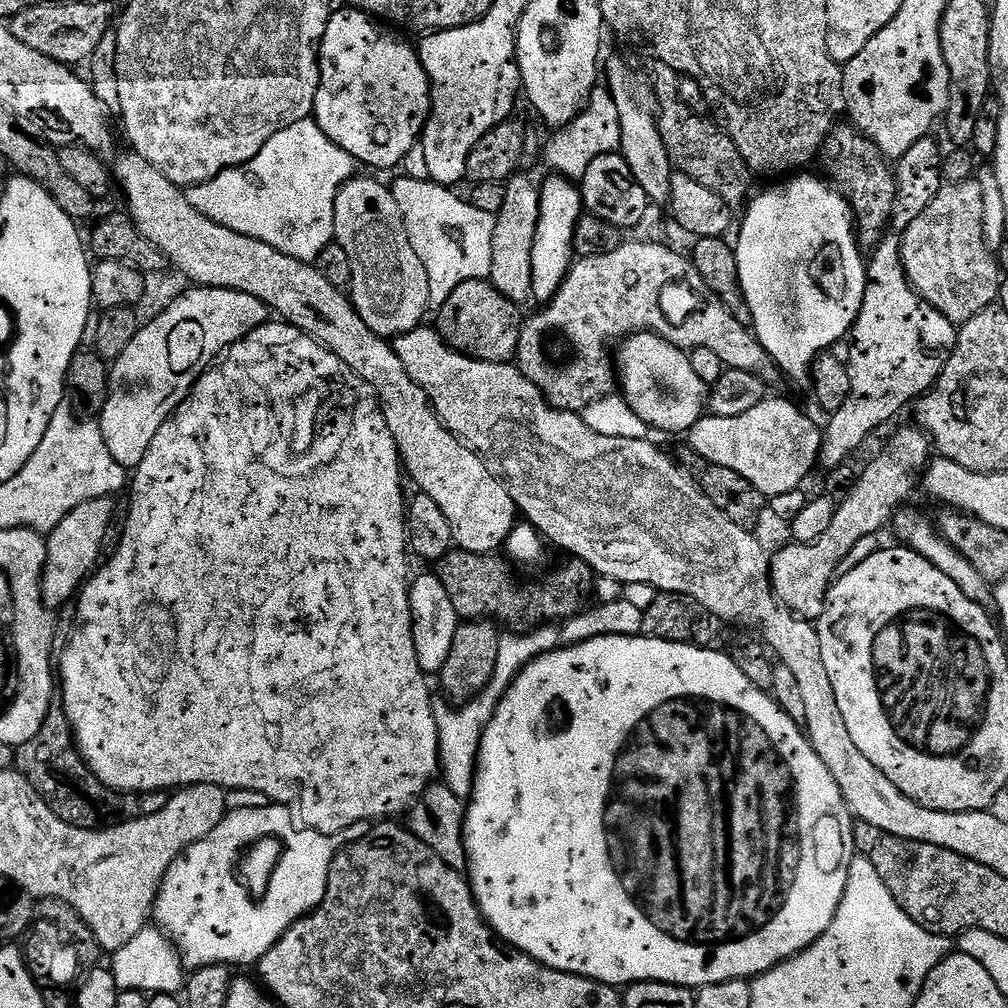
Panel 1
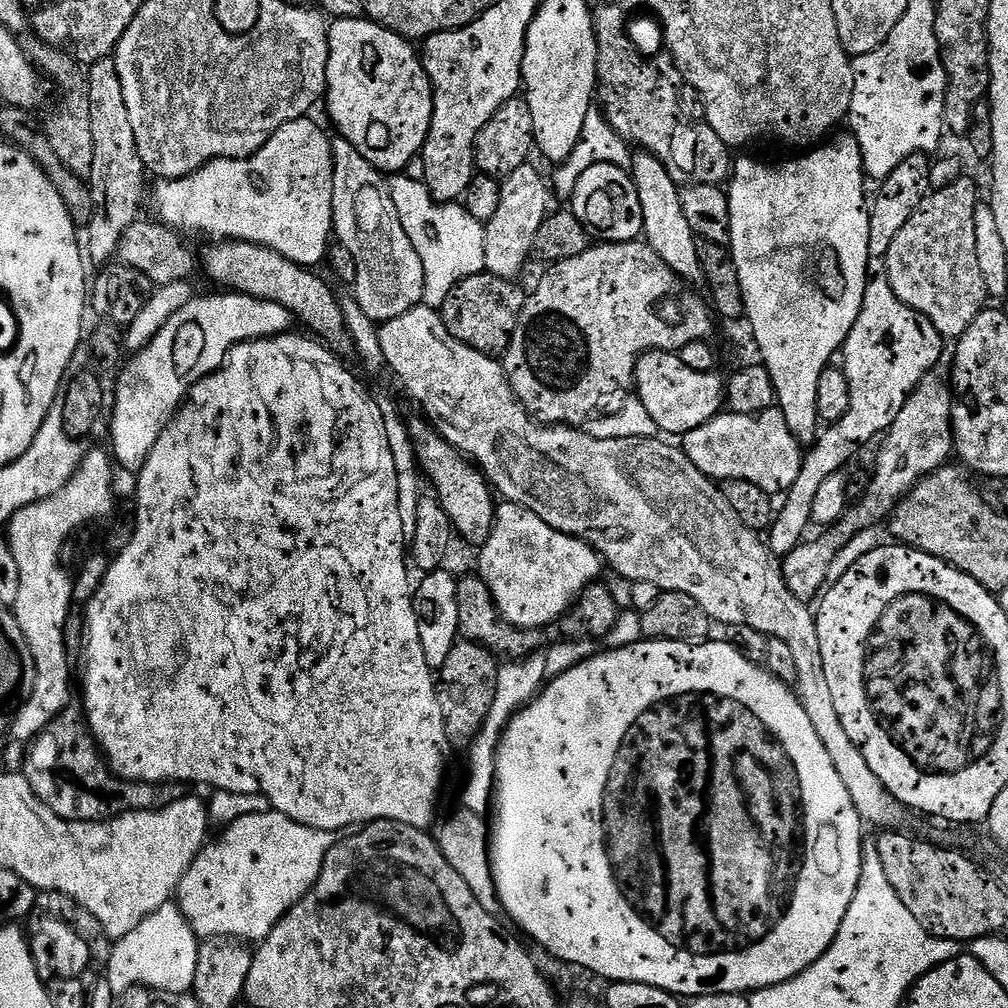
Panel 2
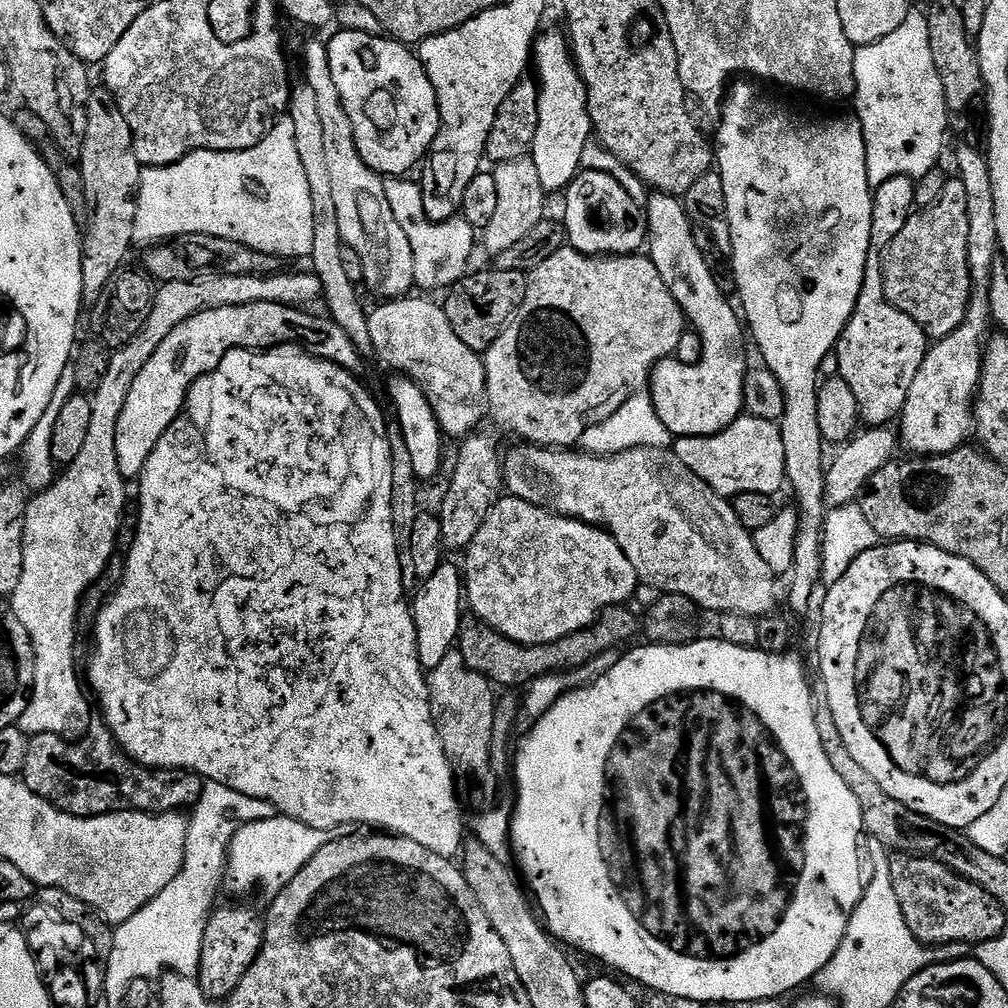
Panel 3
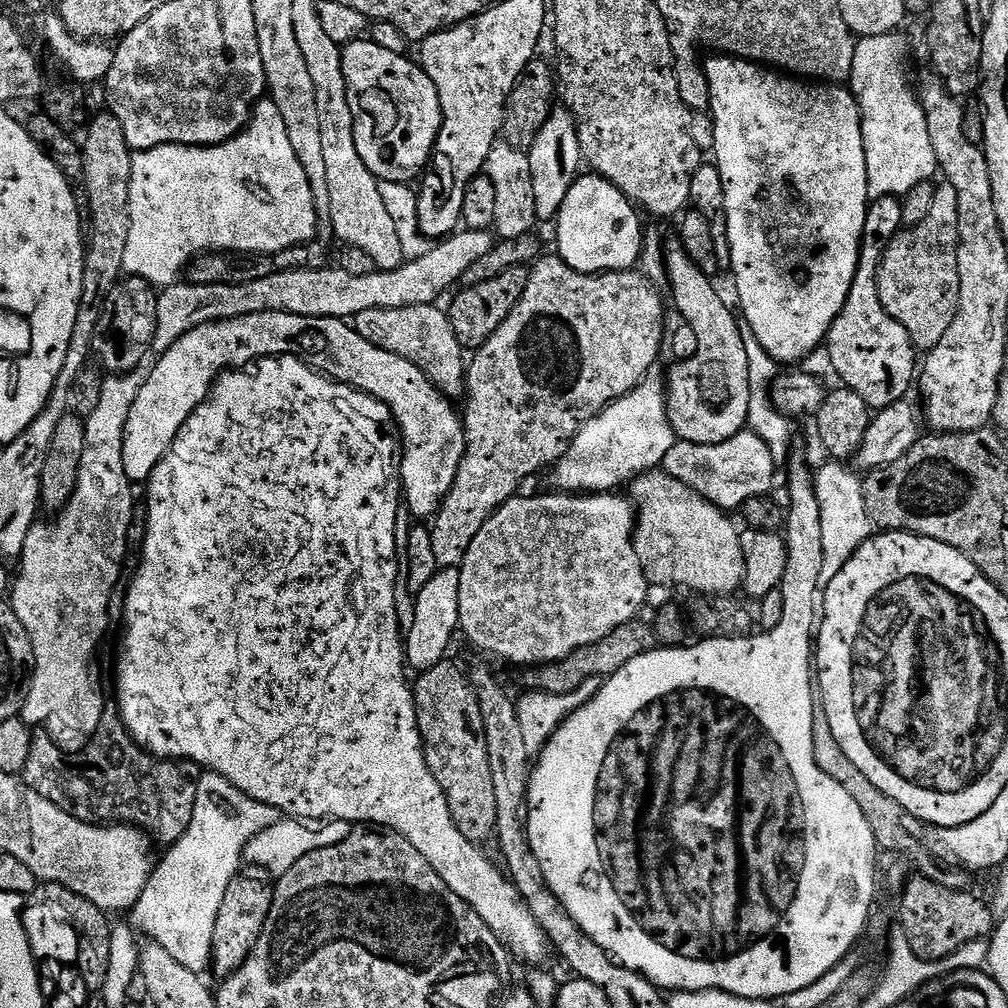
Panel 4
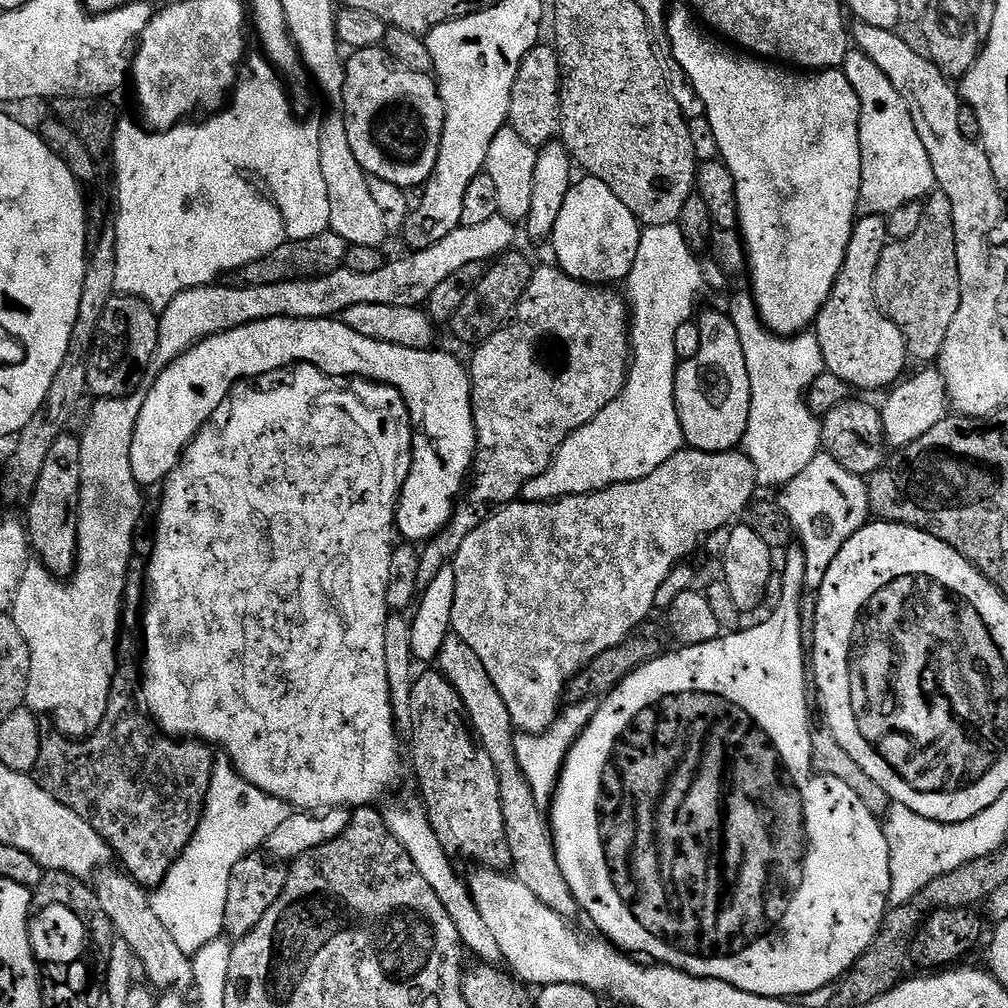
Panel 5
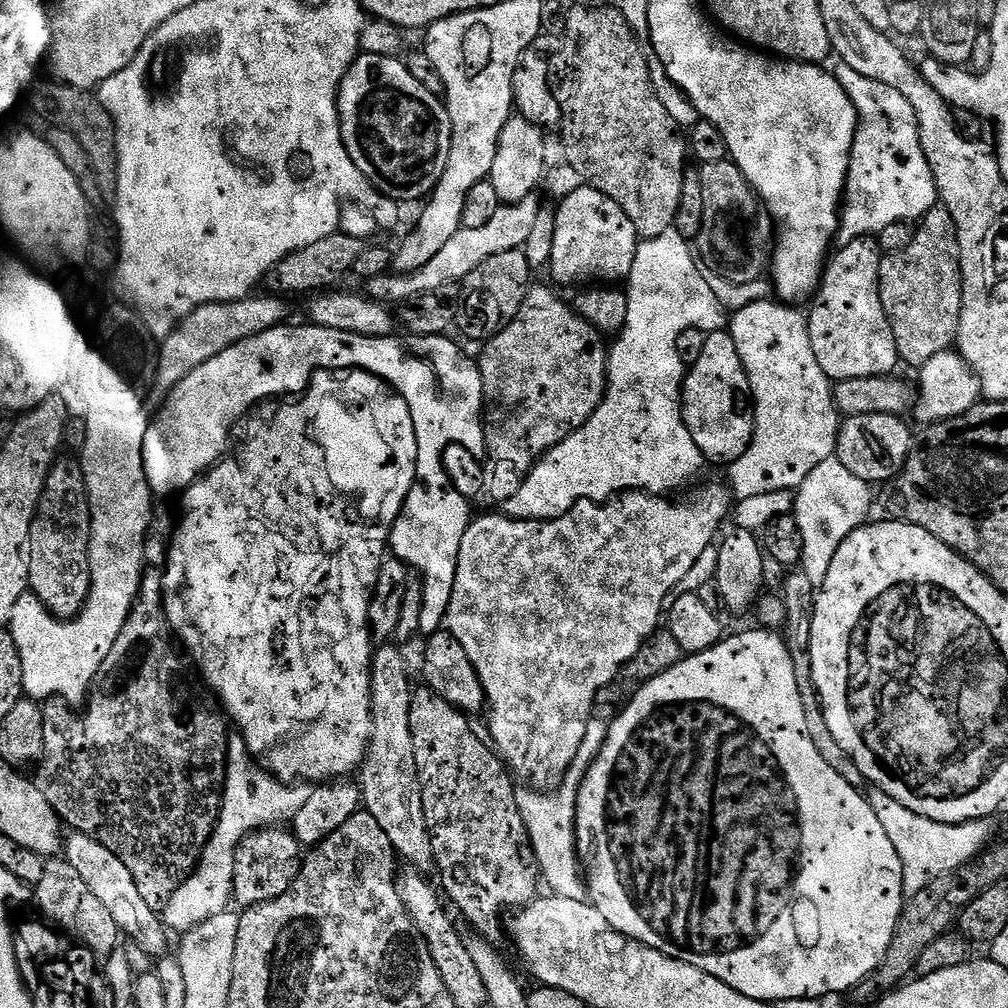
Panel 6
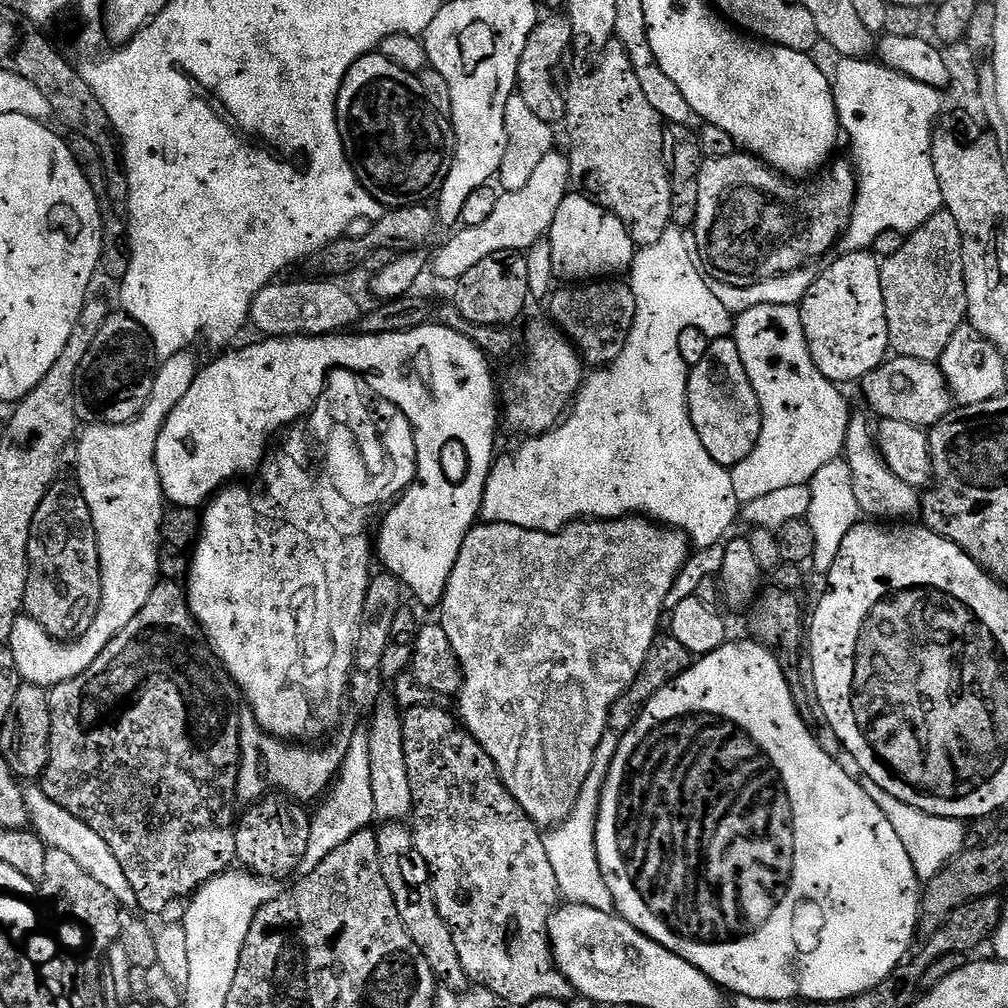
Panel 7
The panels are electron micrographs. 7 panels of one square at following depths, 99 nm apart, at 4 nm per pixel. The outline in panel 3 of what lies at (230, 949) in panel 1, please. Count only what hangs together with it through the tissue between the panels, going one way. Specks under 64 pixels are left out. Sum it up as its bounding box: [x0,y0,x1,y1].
[223,818,329,896]

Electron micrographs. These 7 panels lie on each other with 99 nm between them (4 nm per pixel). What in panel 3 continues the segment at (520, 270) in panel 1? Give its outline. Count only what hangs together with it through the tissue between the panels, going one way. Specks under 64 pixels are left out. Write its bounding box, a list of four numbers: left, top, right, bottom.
[482,156,546,257]

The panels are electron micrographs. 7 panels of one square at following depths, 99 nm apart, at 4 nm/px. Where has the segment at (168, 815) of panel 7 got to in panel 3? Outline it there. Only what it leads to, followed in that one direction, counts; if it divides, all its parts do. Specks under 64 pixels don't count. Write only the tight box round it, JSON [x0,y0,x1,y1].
[22,718,205,816]

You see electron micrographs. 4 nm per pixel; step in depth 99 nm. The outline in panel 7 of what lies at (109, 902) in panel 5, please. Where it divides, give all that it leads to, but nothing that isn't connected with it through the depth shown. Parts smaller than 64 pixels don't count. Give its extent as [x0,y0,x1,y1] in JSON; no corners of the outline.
[23,786,136,910]

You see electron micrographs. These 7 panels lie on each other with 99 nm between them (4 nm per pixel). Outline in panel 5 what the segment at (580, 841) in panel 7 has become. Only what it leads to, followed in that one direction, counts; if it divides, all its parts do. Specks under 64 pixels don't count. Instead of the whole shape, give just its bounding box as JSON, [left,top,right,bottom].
[515,697,600,810]

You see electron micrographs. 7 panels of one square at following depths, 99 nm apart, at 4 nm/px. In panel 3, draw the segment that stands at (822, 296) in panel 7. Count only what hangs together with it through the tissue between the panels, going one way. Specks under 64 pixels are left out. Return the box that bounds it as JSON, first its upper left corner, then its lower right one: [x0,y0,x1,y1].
[834,176,930,426]

